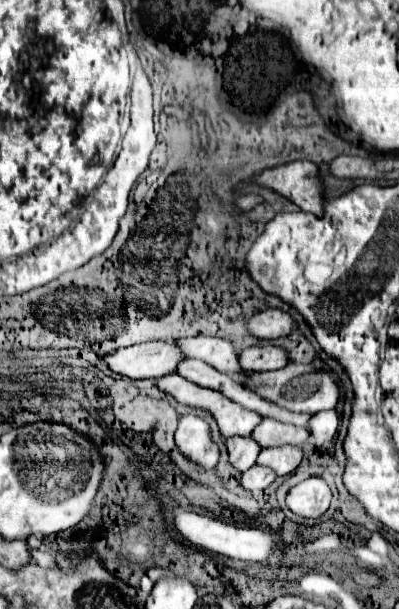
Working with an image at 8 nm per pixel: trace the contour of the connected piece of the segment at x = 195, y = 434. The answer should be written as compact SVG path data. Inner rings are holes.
M187 414L179 420L175 430L175 446L179 454L195 462L203 472L217 466L219 450L211 440L209 424L199 416Z

